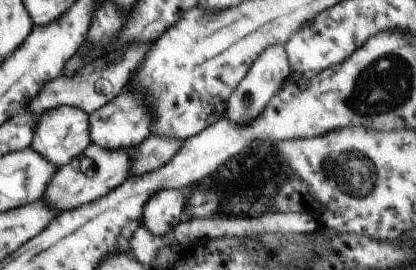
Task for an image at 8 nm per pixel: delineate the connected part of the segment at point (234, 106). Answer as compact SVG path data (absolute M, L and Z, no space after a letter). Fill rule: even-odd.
M271 45L254 60L246 77L236 86L226 104L224 117L232 123L252 123L267 108L268 102L288 80L290 74L285 45Z

